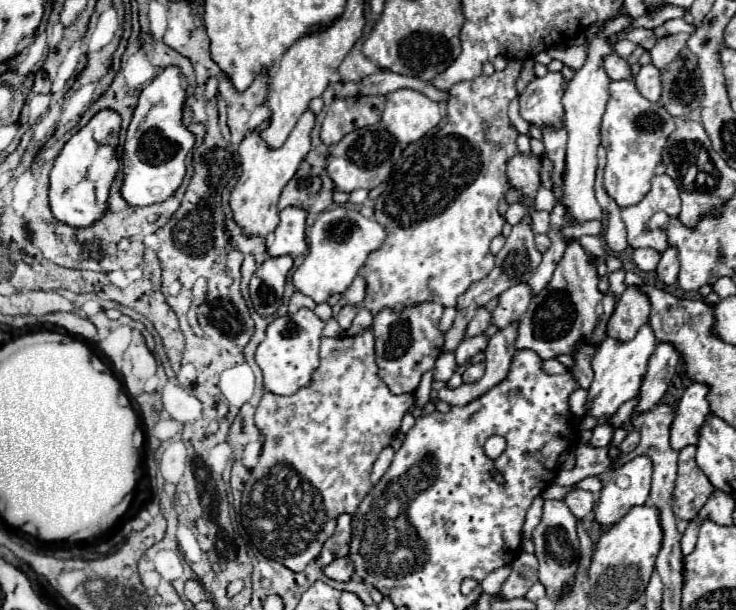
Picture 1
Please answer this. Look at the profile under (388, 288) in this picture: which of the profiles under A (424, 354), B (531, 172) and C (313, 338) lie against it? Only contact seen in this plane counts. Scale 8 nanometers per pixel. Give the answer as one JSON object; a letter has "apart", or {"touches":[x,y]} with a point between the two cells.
{"A":{"touches":[410,306]},"B":{"touches":[505,168]},"C":"apart"}

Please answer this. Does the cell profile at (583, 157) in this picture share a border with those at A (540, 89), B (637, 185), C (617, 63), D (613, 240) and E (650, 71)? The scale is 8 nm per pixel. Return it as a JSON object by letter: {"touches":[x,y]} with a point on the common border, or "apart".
{"A":{"touches":[562,104]},"B":{"touches":[604,112]},"C":{"touches":[602,64]},"D":{"touches":[594,181]},"E":"apart"}

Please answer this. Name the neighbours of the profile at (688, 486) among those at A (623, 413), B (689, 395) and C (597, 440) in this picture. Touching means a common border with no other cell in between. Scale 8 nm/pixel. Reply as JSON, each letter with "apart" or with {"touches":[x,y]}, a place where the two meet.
{"A":"apart","B":{"touches":[686,446]},"C":"apart"}

